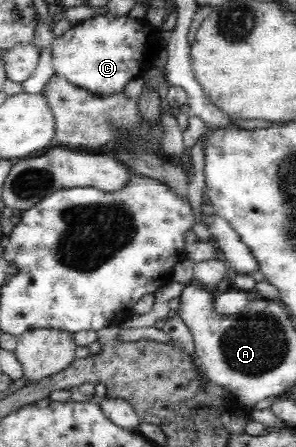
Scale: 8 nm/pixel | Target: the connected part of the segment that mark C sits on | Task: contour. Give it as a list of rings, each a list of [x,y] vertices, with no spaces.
[[[96,17],[72,27],[64,37],[56,37],[51,49],[53,69],[76,87],[106,99],[118,95],[126,84],[141,78],[154,66],[158,53],[163,50],[158,34],[159,29],[150,26],[146,19]]]

